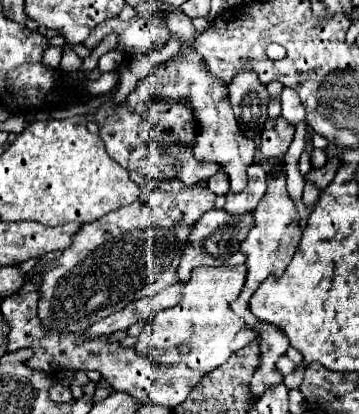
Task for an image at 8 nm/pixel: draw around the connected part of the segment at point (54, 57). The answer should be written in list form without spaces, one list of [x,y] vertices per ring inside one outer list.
[[[49,46],[49,48],[43,52],[43,64],[45,64],[45,66],[49,66],[49,68],[59,68],[61,54],[63,54],[63,48]]]

